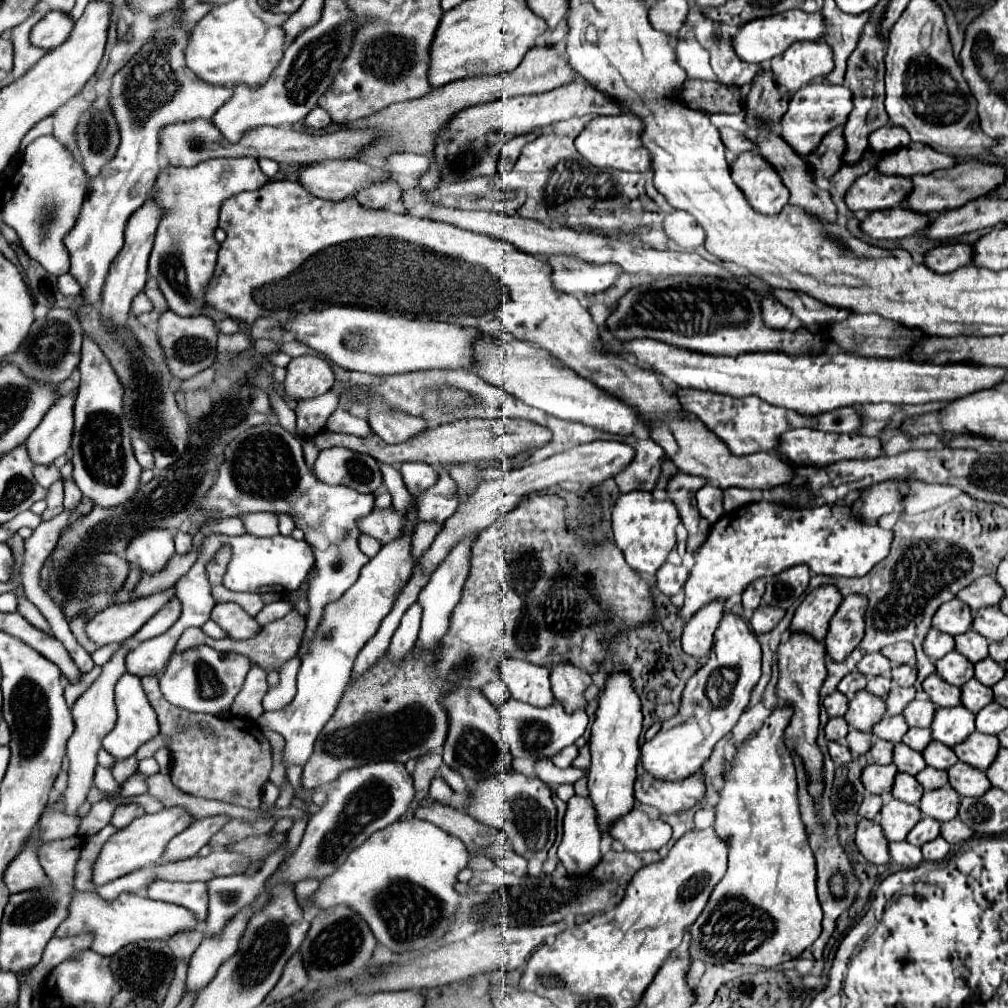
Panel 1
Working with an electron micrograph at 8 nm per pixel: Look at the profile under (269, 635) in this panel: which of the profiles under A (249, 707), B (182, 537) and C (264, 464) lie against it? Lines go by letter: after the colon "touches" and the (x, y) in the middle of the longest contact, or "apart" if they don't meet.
A: touches (260, 666)
B: apart
C: touches (303, 636)

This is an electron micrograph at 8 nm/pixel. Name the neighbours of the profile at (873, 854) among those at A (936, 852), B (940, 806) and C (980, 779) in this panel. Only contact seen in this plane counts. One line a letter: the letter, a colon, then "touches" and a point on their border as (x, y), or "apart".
A: apart
B: apart
C: apart

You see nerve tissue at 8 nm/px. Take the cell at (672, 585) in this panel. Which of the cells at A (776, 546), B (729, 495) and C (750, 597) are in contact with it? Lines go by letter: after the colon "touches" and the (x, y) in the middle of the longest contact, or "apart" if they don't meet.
A: touches (686, 579)
B: apart
C: apart

